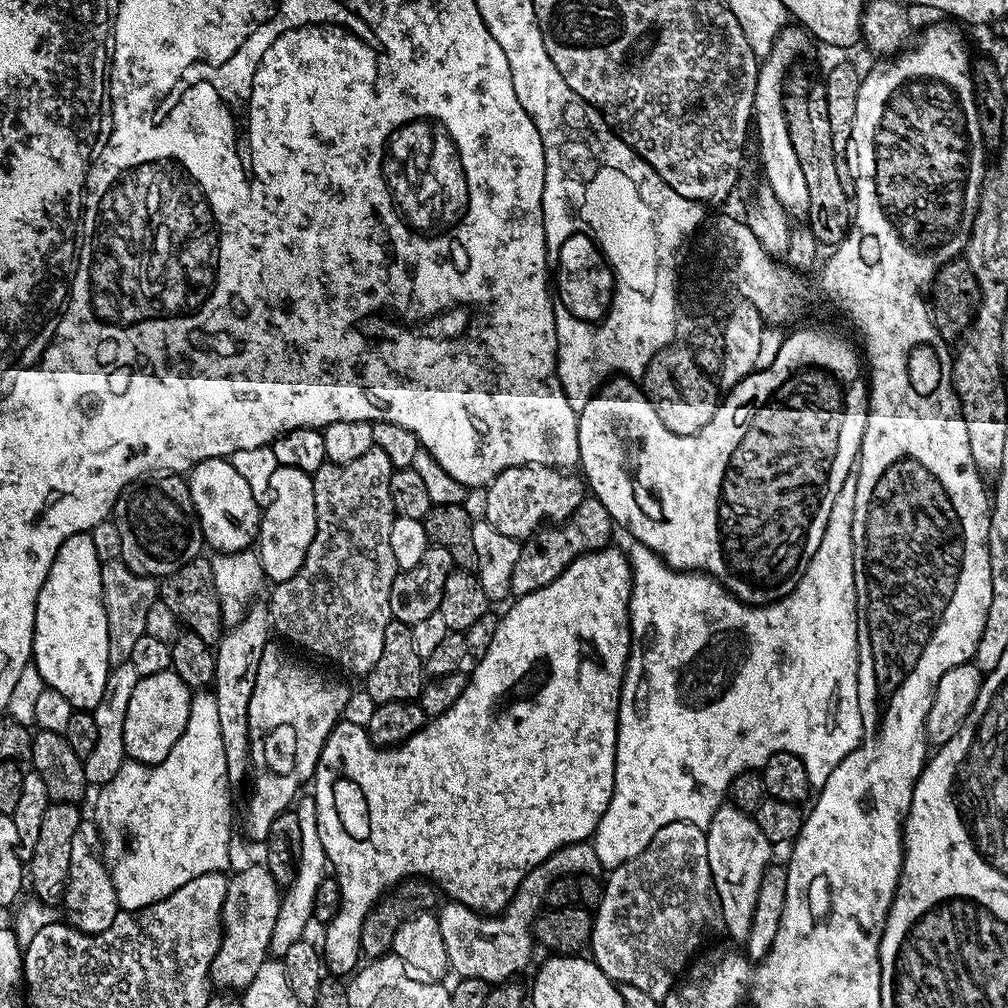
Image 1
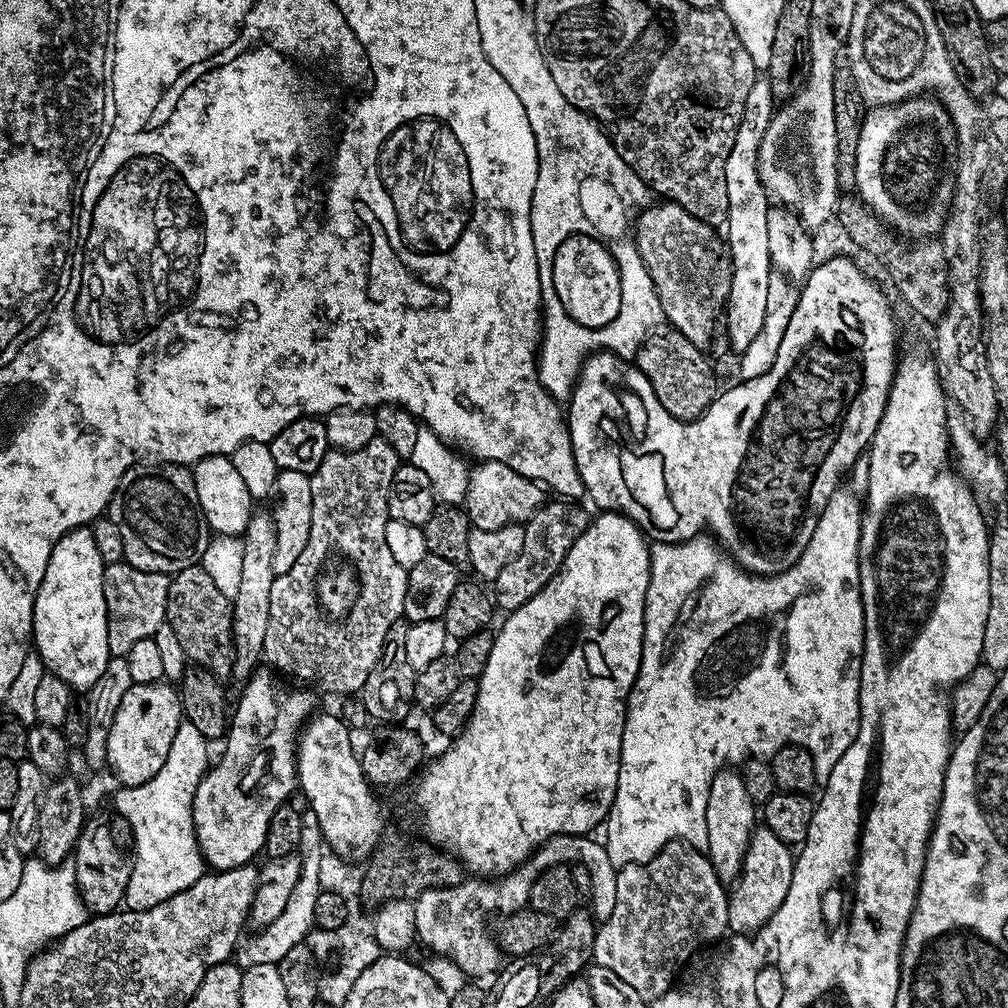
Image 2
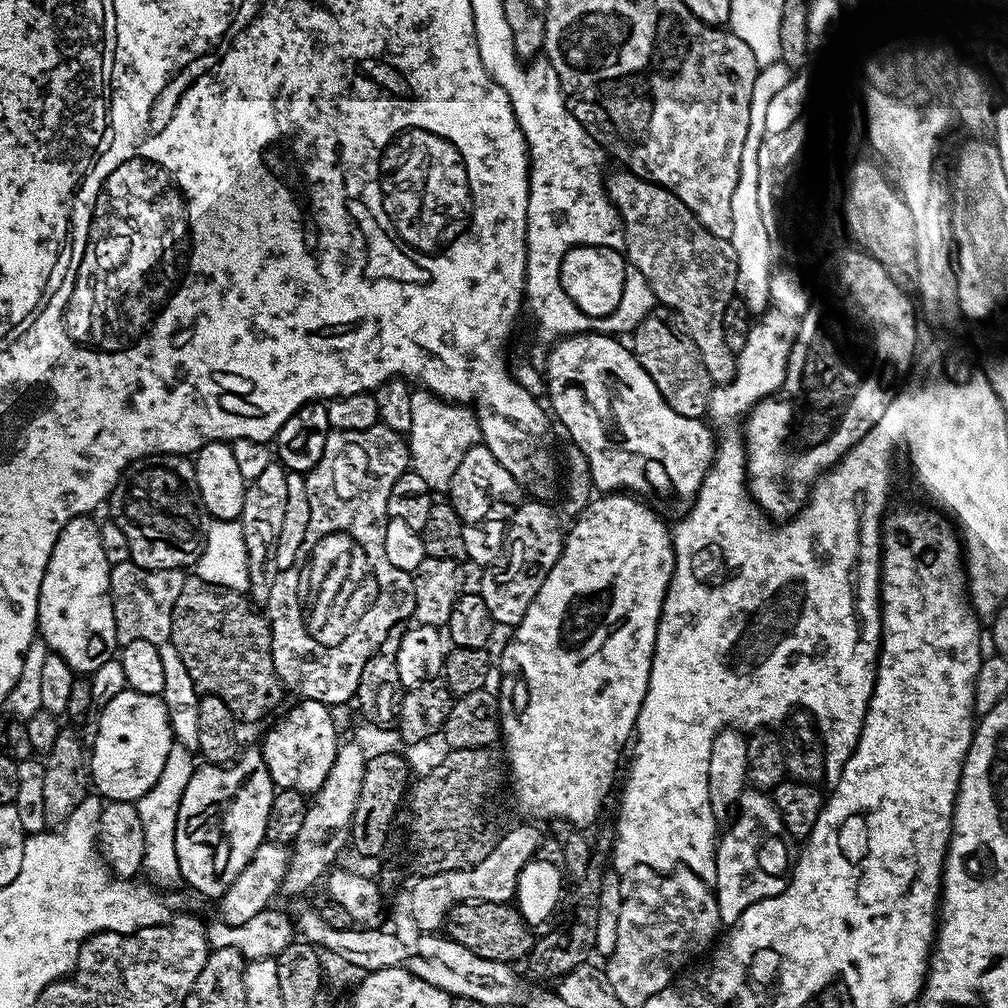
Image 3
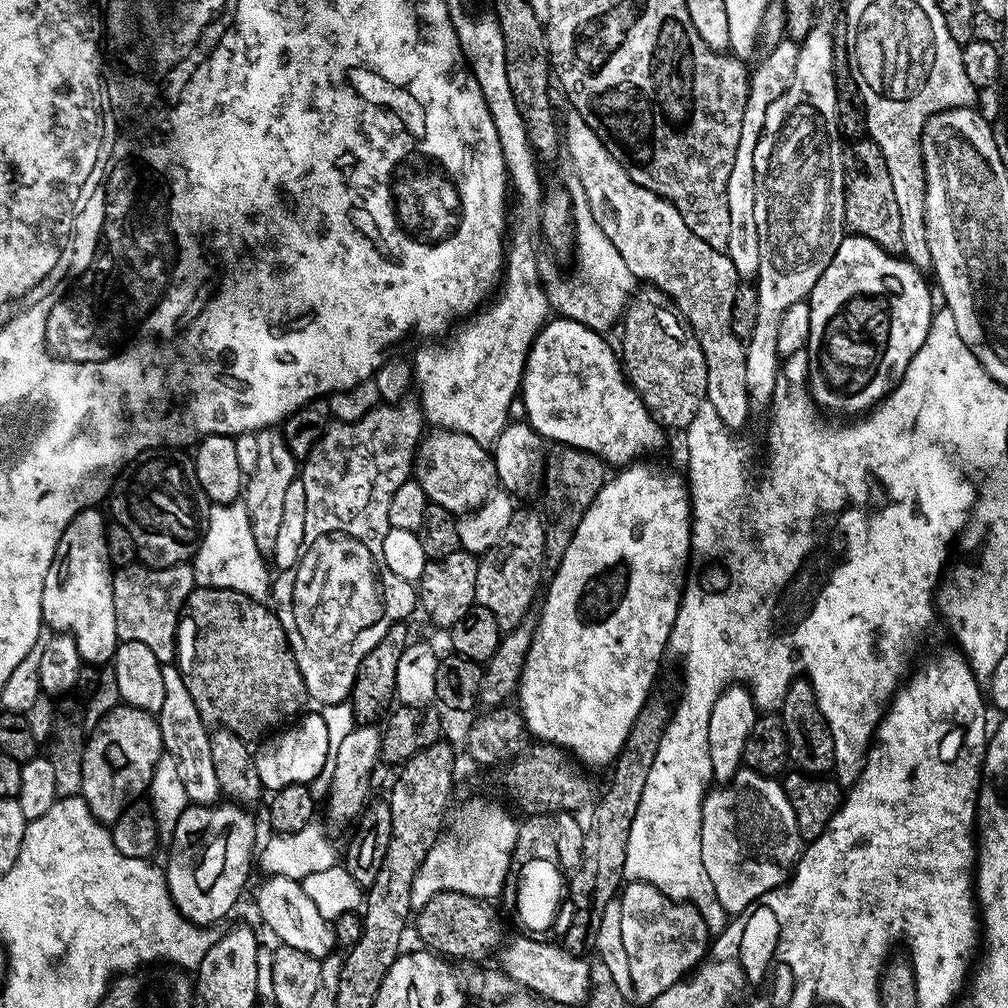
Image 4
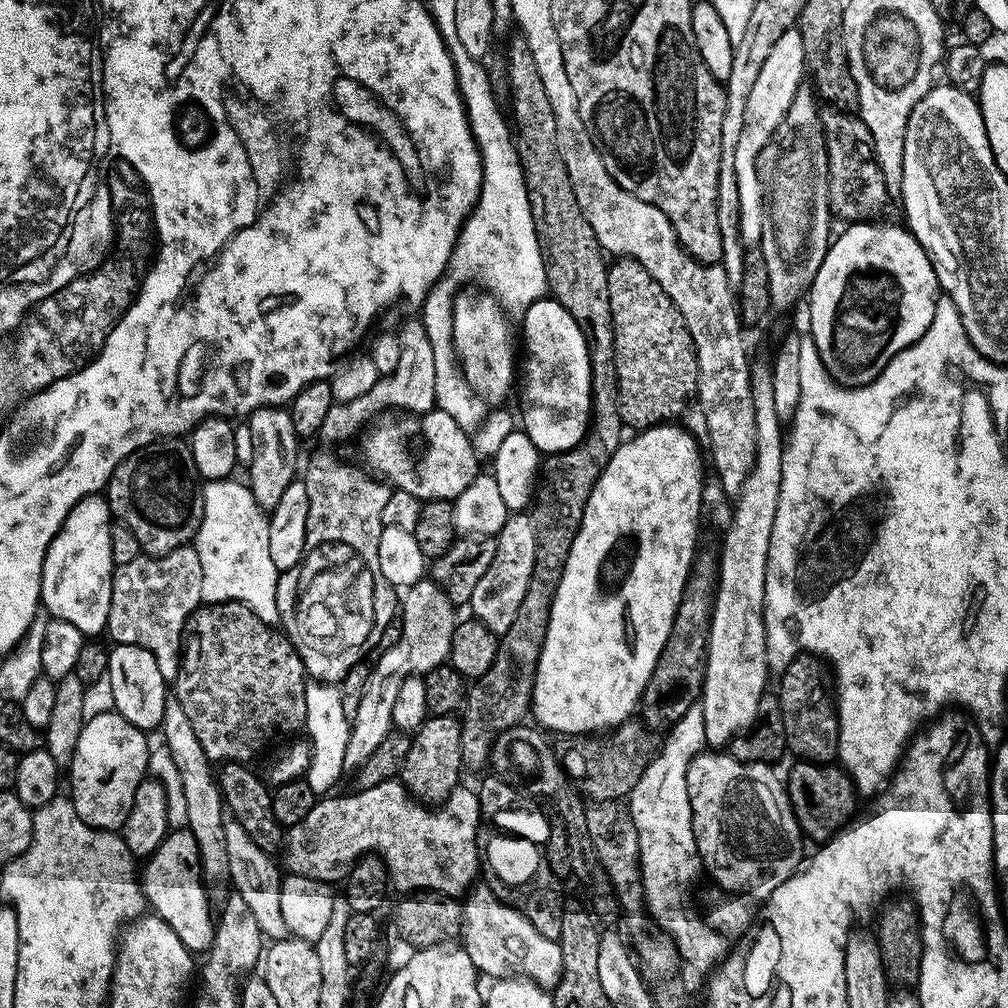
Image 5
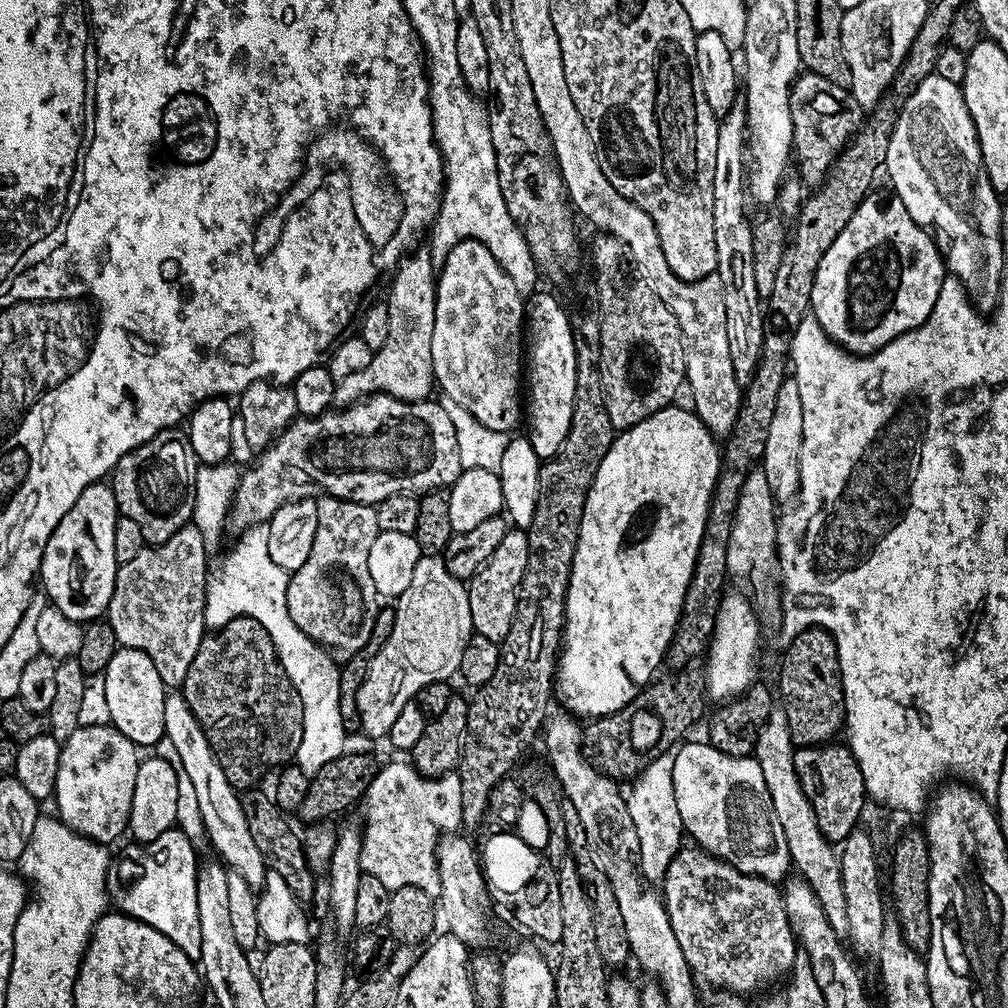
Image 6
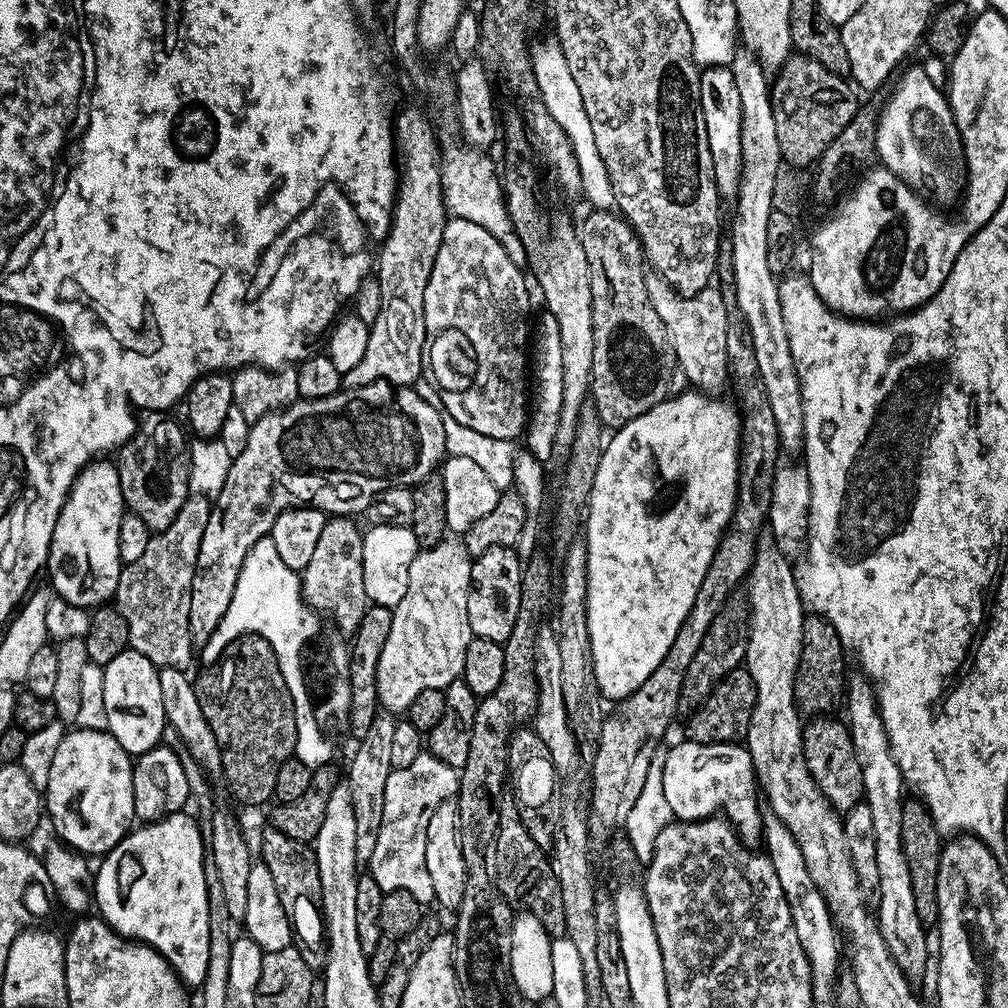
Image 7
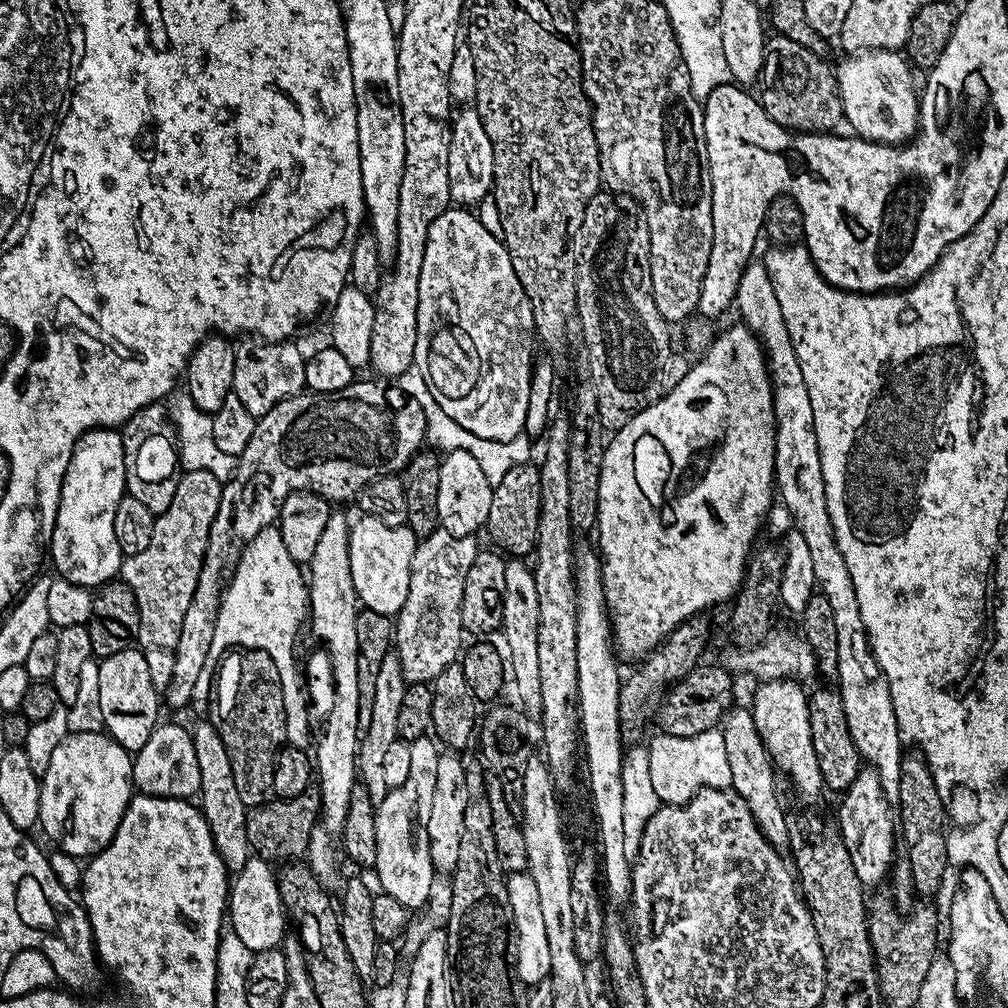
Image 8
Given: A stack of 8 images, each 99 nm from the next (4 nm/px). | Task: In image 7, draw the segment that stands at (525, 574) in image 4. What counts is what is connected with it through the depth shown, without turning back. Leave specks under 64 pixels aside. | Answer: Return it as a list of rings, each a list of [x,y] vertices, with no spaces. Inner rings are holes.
[[[499,544],[472,561],[466,614],[475,638],[504,644],[516,625],[516,615],[522,610],[520,578],[522,557],[515,547]]]

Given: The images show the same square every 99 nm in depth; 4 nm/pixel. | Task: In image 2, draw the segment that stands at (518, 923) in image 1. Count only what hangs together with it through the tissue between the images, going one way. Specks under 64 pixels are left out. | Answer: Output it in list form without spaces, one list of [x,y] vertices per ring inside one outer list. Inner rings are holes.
[[[558,834],[540,845],[527,860],[514,871],[507,872],[505,876],[466,878],[453,888],[427,888],[414,901],[416,937],[419,943],[433,948],[440,956],[449,956],[468,975],[465,977],[491,977],[501,967],[502,949],[494,939],[493,933],[491,936],[484,929],[484,916],[503,918],[512,912],[529,907],[530,890],[543,872],[560,865],[571,866],[577,861],[584,864],[593,876],[593,896],[590,905],[592,916],[600,922],[610,918],[618,895],[618,869],[614,862],[610,862],[610,854],[606,854],[603,843],[599,839],[591,840],[592,838],[588,834]]]

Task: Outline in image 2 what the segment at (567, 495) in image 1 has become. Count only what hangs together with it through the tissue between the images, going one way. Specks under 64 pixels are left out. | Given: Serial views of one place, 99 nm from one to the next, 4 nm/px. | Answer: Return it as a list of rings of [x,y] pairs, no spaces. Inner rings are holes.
[[[481,460],[475,466],[468,473],[468,493],[464,499],[473,528],[498,530],[507,524],[524,524],[545,504],[545,489],[537,481],[518,474],[518,470],[510,470],[510,466],[497,460]]]

